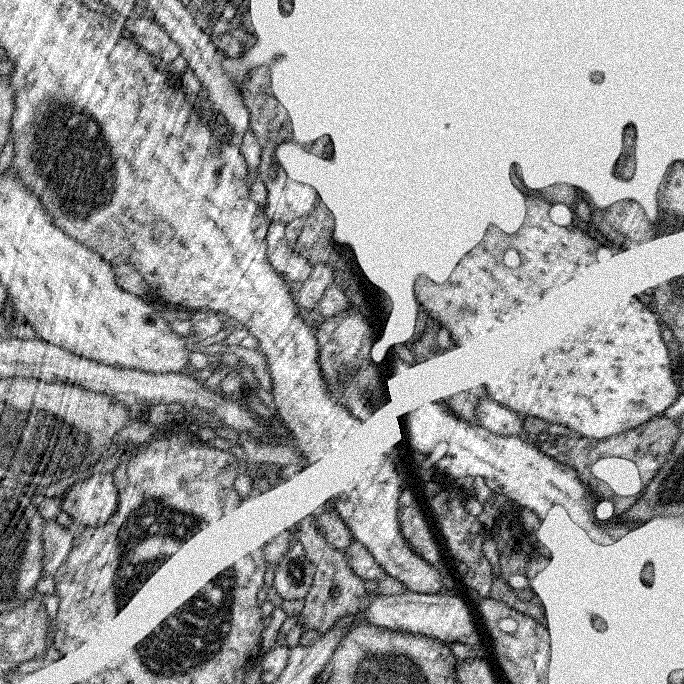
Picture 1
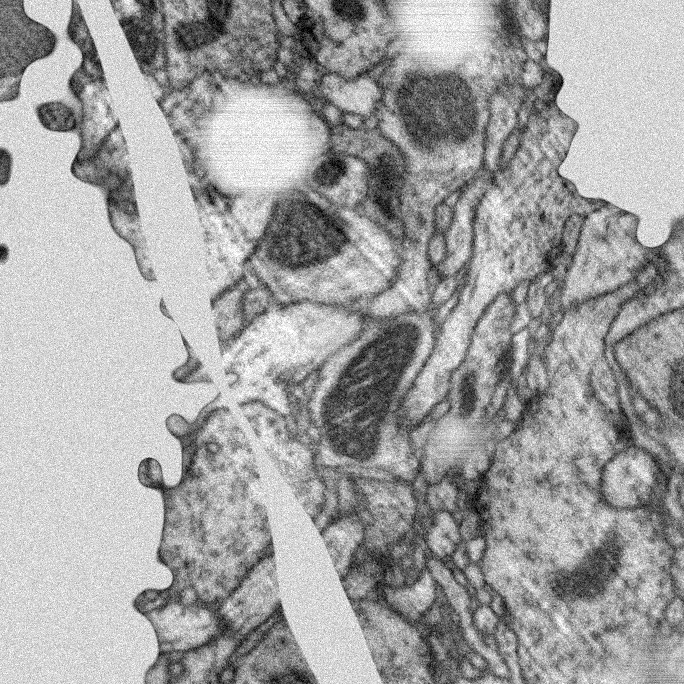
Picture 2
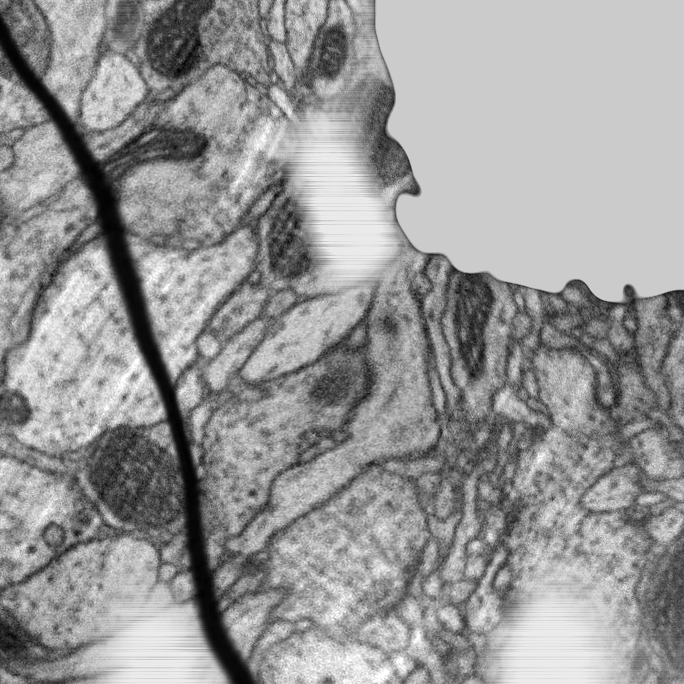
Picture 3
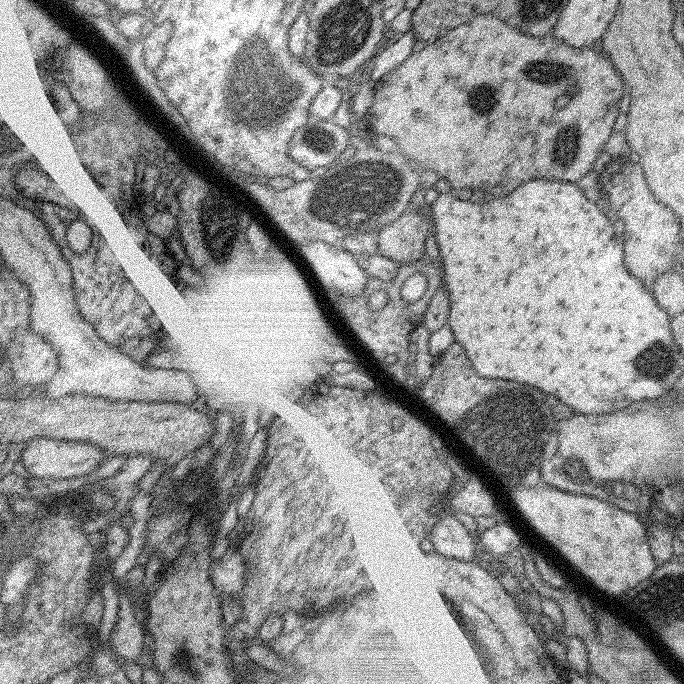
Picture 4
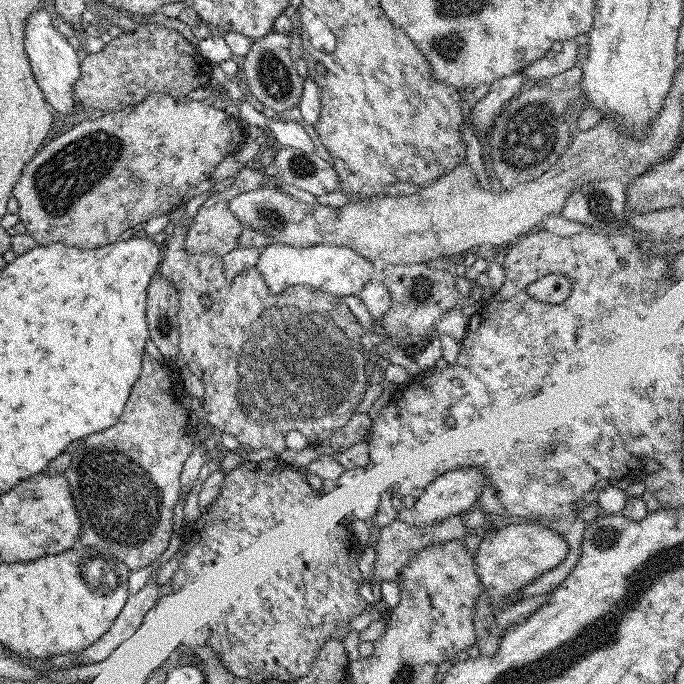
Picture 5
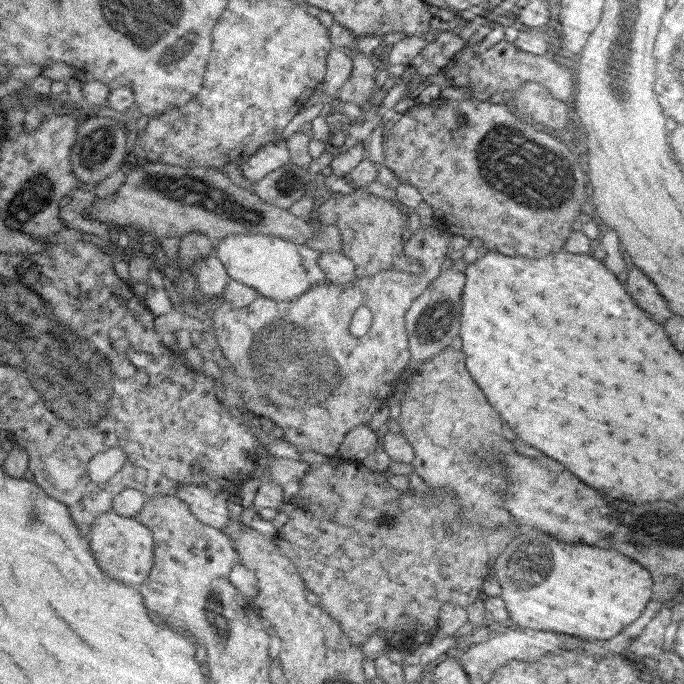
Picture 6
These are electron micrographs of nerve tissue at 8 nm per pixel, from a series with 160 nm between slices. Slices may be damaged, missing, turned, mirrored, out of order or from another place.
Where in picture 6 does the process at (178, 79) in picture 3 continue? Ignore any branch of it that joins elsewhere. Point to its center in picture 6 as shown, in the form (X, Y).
(503, 68)

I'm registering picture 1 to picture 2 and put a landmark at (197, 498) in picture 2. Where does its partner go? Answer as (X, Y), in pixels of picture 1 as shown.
(470, 520)

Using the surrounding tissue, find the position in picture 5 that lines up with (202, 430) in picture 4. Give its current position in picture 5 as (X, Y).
(431, 538)

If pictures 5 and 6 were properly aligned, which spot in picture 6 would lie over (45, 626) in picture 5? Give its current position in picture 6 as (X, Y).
(587, 615)

